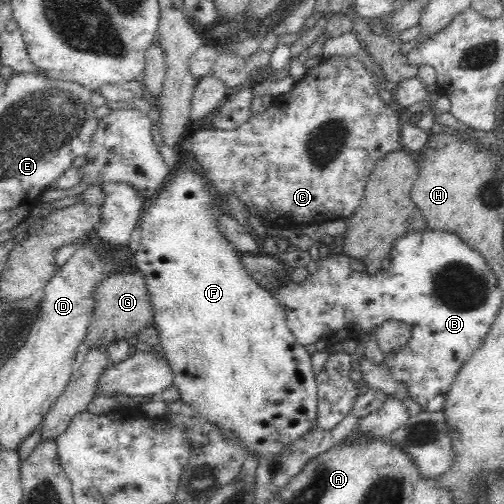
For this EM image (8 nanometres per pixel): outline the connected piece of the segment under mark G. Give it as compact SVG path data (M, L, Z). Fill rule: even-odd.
M138 272L116 273L105 278L95 288L95 307L91 323L88 325L83 343L79 346L78 354L83 356L90 346L107 348L112 340L132 338L143 328L153 324L153 310L149 292L146 288L144 274Z

